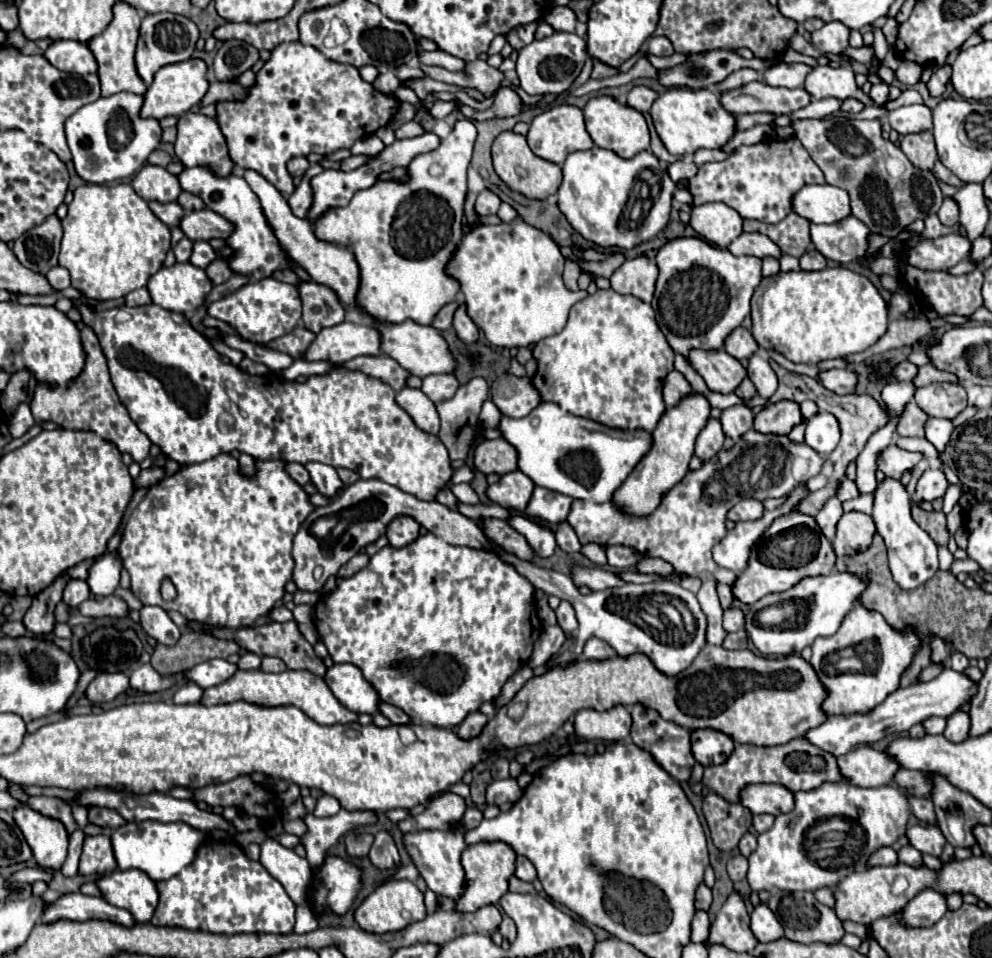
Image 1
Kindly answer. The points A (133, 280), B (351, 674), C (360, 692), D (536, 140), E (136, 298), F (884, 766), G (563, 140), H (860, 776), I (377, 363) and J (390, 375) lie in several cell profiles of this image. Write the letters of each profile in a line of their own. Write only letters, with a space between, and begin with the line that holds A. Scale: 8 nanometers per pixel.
A
B C
D G
E
F H
I J

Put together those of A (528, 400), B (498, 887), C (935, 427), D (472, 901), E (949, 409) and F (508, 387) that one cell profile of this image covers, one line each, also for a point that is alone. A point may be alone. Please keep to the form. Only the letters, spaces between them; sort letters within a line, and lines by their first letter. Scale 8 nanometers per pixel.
A F
B D
C
E

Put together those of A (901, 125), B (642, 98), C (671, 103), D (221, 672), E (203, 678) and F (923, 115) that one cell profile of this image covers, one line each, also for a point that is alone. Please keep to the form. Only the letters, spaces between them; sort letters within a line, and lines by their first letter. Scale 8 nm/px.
A F
B
C
D E

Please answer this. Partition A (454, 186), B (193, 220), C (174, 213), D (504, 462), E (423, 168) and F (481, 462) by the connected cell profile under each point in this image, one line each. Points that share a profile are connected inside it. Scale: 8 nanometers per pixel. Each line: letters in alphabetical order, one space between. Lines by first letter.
A E
B
C
D F

